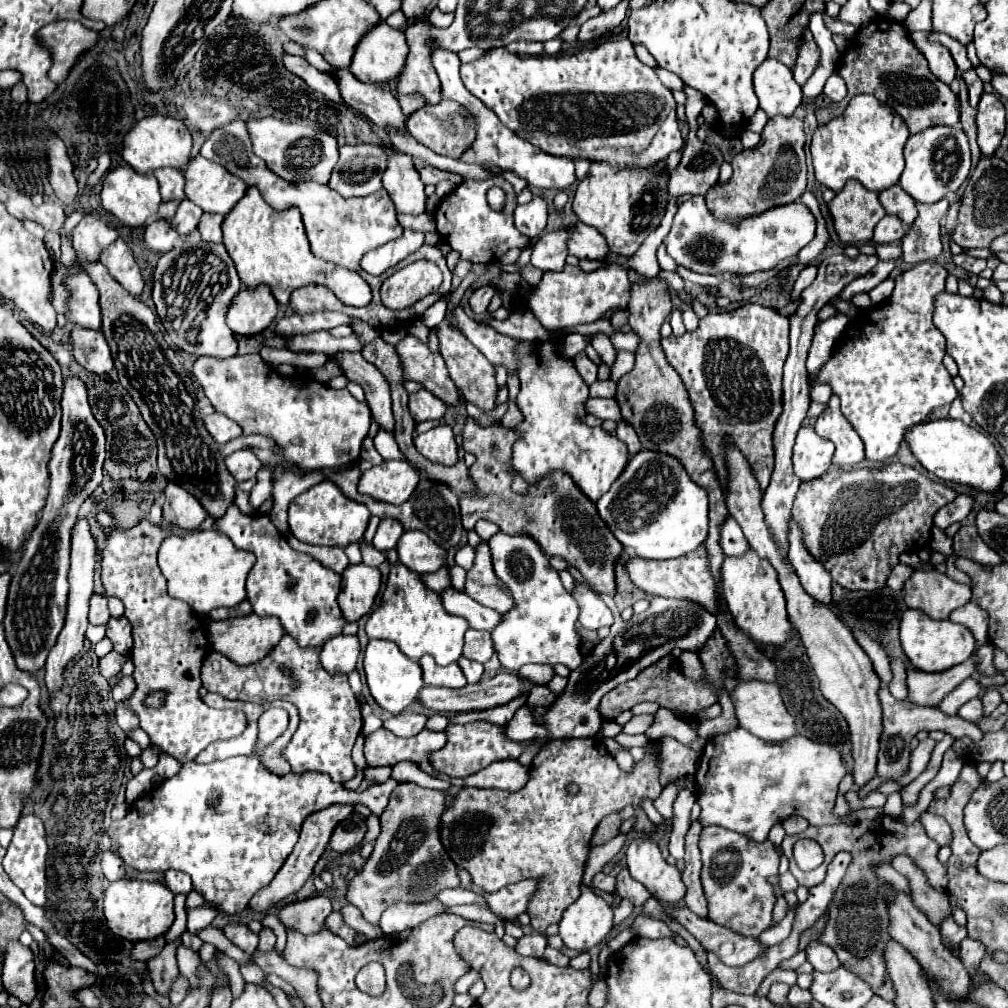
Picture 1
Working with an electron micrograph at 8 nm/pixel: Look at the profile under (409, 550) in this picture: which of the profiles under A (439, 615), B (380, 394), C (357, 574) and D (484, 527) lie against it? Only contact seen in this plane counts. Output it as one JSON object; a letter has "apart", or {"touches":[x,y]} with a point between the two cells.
{"A":{"touches":[404,565]},"B":"apart","C":"apart","D":"apart"}

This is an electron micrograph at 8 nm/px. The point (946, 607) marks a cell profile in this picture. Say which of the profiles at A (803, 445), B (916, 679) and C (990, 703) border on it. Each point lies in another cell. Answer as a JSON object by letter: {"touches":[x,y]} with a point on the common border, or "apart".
{"A":"apart","B":"apart","C":"apart"}

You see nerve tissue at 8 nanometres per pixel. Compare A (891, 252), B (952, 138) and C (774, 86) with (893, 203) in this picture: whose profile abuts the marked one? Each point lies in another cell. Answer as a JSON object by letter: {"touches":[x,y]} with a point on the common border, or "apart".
{"A":"apart","B":{"touches":[907,192]},"C":"apart"}

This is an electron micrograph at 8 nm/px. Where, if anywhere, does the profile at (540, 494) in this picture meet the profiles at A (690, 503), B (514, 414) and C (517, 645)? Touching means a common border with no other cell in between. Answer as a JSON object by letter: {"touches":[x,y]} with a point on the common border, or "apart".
{"A":{"touches":[608,527]},"B":{"touches":[505,426]},"C":{"touches":[529,535]}}

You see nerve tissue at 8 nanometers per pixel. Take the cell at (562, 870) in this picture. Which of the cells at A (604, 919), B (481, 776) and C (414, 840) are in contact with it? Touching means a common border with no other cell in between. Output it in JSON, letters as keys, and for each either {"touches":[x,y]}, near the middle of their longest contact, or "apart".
{"A":{"touches":[571,904]},"B":{"touches":[498,788]},"C":{"touches":[442,841]}}

